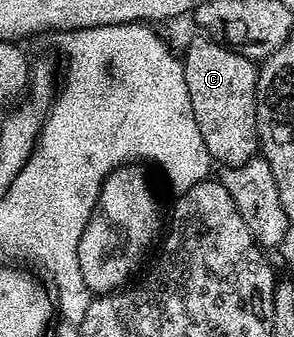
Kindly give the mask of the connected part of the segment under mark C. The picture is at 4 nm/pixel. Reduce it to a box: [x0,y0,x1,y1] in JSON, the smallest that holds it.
[181,35,260,167]

